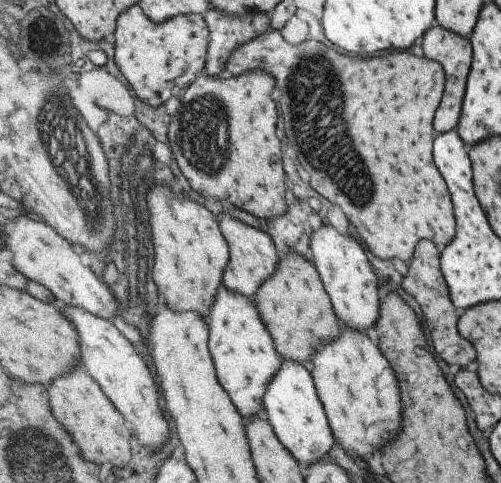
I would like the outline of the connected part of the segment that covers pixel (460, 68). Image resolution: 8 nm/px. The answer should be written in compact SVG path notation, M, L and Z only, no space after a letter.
M433 26L428 28L422 34L421 47L423 54L435 62L439 62L443 66L445 72L445 88L443 88L443 96L441 102L435 110L435 118L433 118L433 128L437 132L447 132L451 128L455 128L457 118L459 118L462 107L463 93L465 92L466 76L470 69L470 62L472 59L472 48L470 40L459 36L451 31L446 31L442 26Z

